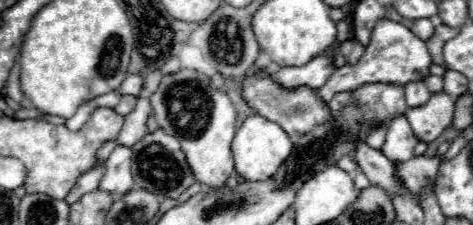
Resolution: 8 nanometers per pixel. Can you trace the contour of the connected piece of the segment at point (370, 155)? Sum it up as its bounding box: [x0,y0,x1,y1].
[353,140,407,194]

